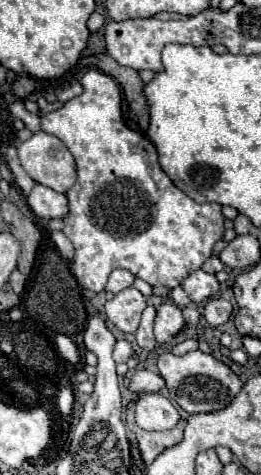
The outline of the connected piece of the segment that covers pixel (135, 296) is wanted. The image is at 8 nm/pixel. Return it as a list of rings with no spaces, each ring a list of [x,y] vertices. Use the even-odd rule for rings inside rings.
[[[127,287],[105,303],[105,315],[123,333],[135,333],[145,307],[147,299],[135,287]]]

